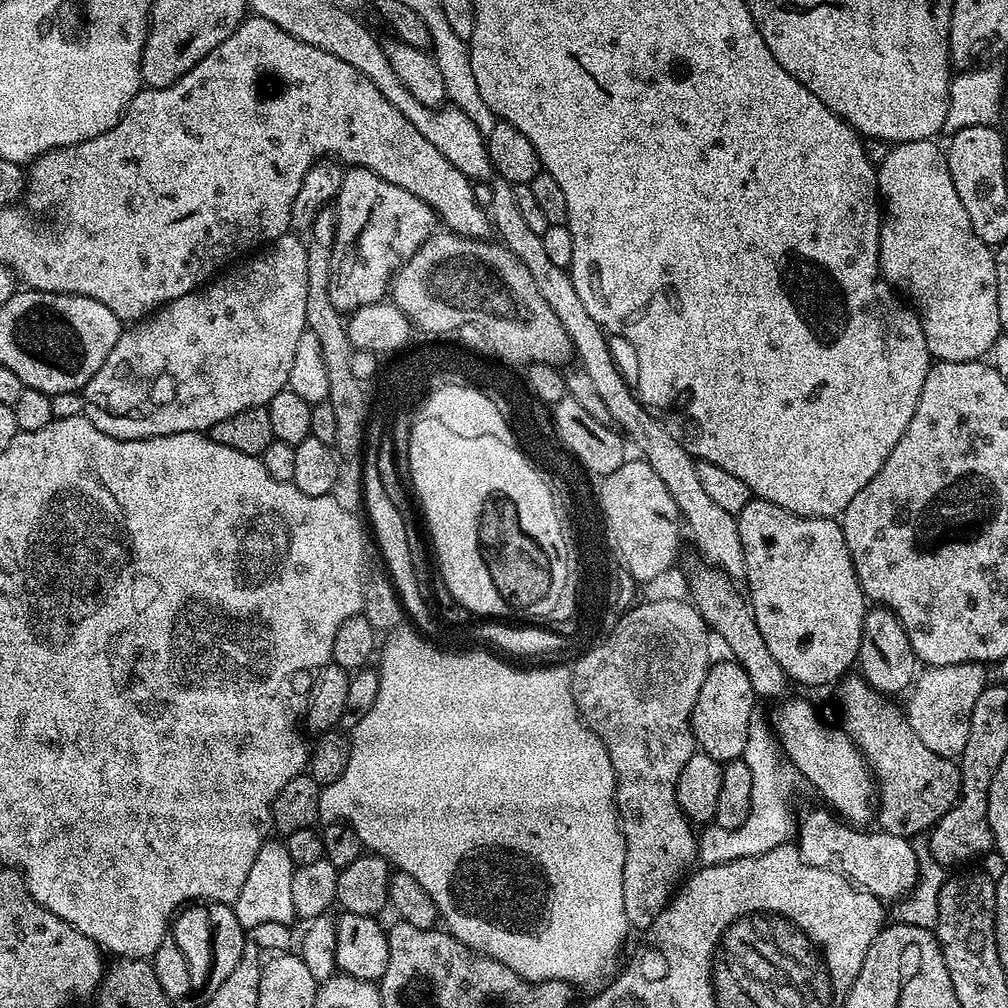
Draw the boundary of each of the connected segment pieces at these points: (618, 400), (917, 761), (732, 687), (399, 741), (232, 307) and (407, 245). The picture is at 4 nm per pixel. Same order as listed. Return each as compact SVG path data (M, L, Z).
M499 178L491 181L492 186L492 207L490 209L490 222L494 230L500 234L499 239L504 247L519 258L522 266L530 270L530 275L534 277L534 283L542 293L542 298L550 302L550 310L554 310L557 325L568 335L568 340L572 343L572 348L576 351L579 367L590 374L594 381L594 386L598 389L598 395L606 405L606 410L610 410L613 423L619 428L629 441L636 443L639 455L662 478L666 490L670 490L670 498L678 506L683 523L686 525L686 532L692 535L696 542L696 548L705 556L707 563L713 568L719 568L725 576L733 581L740 582L745 579L746 554L742 550L742 534L738 534L738 522L736 517L730 515L722 506L717 506L710 494L702 490L702 481L698 478L696 470L697 461L684 449L681 444L671 436L659 419L649 409L645 408L636 395L633 385L624 381L624 376L620 373L620 368L616 365L616 360L612 357L612 352L608 349L609 337L603 328L590 318L586 311L586 306L582 306L582 298L578 298L578 290L574 290L574 282L571 275L565 269L554 266L545 253L542 246L541 233L530 230L526 226L526 221L522 218L522 213L518 211L518 202L514 202L514 187L507 184L505 180Z
M849 674L839 681L839 688L844 733L856 743L872 769L878 797L874 820L879 831L909 838L916 838L919 832L927 833L960 799L959 763L929 750L922 738L914 734L905 709L891 704L885 693L875 692L863 676Z
M731 658L720 660L709 667L706 682L698 690L698 702L692 711L692 736L699 751L721 762L739 760L746 746L747 722L750 712L758 707L758 697L746 670Z
M401 626L387 633L385 640L388 641L385 644L383 641L382 647L379 649L378 660L380 658L380 666L378 665L378 673L380 681L378 682L377 700L358 726L354 726L350 731L350 762L346 762L346 771L342 773L342 778L338 778L338 782L323 785L320 789L319 823L321 825L337 822L349 824L354 830L354 834L358 834L361 845L369 853L381 856L383 860L388 861L393 869L410 874L410 878L414 878L414 882L418 882L418 886L422 886L422 890L426 890L426 894L430 894L430 898L436 907L437 917L442 921L443 927L450 935L458 938L458 942L473 948L475 952L481 952L483 956L489 956L506 966L510 966L510 970L514 970L514 974L518 974L523 980L533 982L537 980L561 980L573 986L594 983L607 970L608 963L619 954L624 939L627 938L628 932L630 933L626 909L622 906L622 870L626 862L626 846L624 845L624 835L620 829L620 817L616 815L616 775L614 774L614 766L610 762L610 754L606 750L606 746L602 746L600 739L590 731L584 719L580 717L579 710L576 709L576 703L572 697L571 671L565 667L532 668L529 672L523 672L520 668L511 668L510 665L503 664L499 660L499 658L501 659L499 655L496 655L497 657L491 656L488 652L443 652L442 649L427 644L424 641L427 639L419 631L407 627Z
M282 235L267 250L257 251L256 260L248 258L236 266L241 268L233 267L229 276L221 275L194 292L182 294L151 316L125 327L110 350L110 358L102 362L102 370L82 389L83 415L114 438L145 440L183 432L207 433L214 422L222 422L238 410L267 406L274 394L288 387L290 366L294 366L298 342L308 327L307 249L299 235Z
M349 167L342 178L344 204L368 204L372 208L372 224L360 236L360 252L344 264L344 276L332 277L330 302L341 314L351 314L362 304L379 304L389 295L393 276L400 271L405 260L412 257L434 235L438 228L436 211L422 198L386 182L376 172L365 168Z

